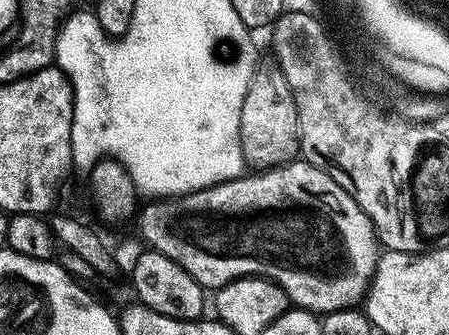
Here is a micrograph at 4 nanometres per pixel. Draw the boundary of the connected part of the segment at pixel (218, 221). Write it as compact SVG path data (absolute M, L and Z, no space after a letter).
M293 159L285 164L263 168L261 171L263 173L254 173L251 177L243 175L234 181L225 181L195 193L181 193L178 197L159 197L147 200L147 205L145 202L136 213L138 233L143 238L138 237L160 255L168 255L168 259L180 263L180 267L184 267L184 271L188 271L188 275L192 275L192 279L196 279L210 291L217 291L219 287L235 281L238 277L267 277L268 280L275 281L290 296L291 302L297 308L307 309L312 314L325 315L332 311L355 308L365 298L380 256L378 235L374 232L374 224L368 219L366 212L360 208L352 195L348 195L348 191L344 191L344 187L340 187L340 183L336 183L336 179L332 179L327 173L320 171L320 167L309 165L304 159Z

